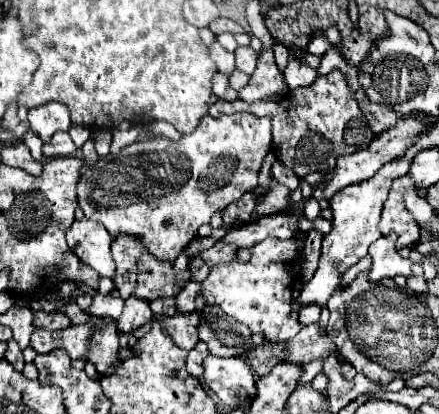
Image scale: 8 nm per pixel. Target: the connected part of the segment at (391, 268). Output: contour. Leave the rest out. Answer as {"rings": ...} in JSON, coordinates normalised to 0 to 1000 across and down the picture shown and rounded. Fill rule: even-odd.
{"rings":[[[875,568],[856,587],[847,587],[838,616],[847,621],[847,650],[843,650],[843,679],[861,684],[875,669],[902,669],[920,664],[929,669],[938,655],[938,630],[916,626],[902,601],[902,568]]]}

